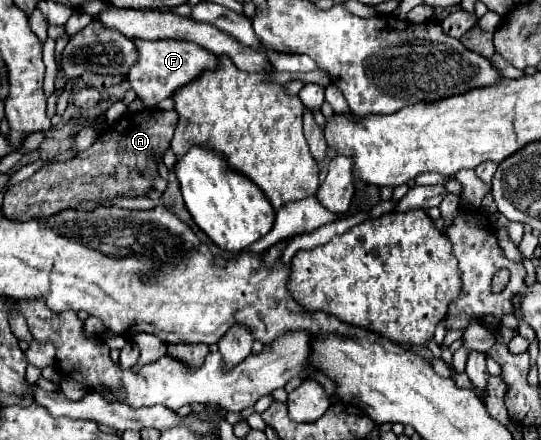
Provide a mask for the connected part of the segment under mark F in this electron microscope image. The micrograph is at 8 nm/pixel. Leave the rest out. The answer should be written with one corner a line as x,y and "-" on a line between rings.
137,39
133,43
139,51
139,63
135,63
131,67
131,73
127,79
129,79
129,83
133,83
131,87
135,89
135,93
139,95
139,99
143,101
145,107
157,107
163,99
171,97
177,89
195,81
205,71
215,71
219,65
217,55
213,55
211,51
207,51
195,43
175,41
175,39
167,39
167,41

